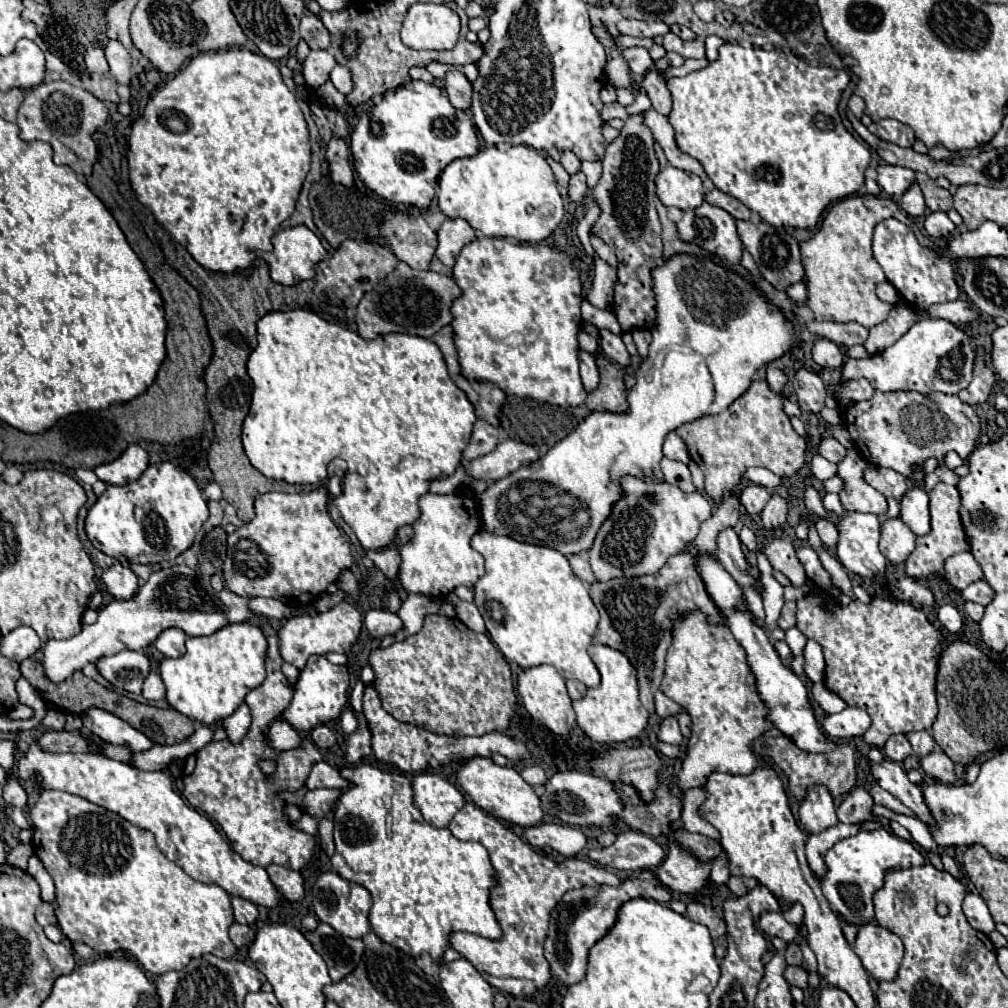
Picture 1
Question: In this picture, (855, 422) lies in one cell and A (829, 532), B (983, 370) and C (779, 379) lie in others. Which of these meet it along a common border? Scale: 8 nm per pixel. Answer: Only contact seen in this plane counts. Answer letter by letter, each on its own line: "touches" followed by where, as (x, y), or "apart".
A: apart
B: touches (964, 401)
C: apart

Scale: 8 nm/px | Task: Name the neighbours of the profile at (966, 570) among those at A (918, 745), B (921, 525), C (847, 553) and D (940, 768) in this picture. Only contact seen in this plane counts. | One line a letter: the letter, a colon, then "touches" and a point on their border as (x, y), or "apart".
A: apart
B: apart
C: apart
D: apart

